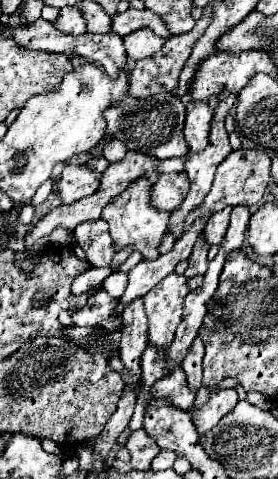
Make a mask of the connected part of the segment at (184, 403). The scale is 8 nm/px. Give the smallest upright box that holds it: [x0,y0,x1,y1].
[152,366,196,410]

